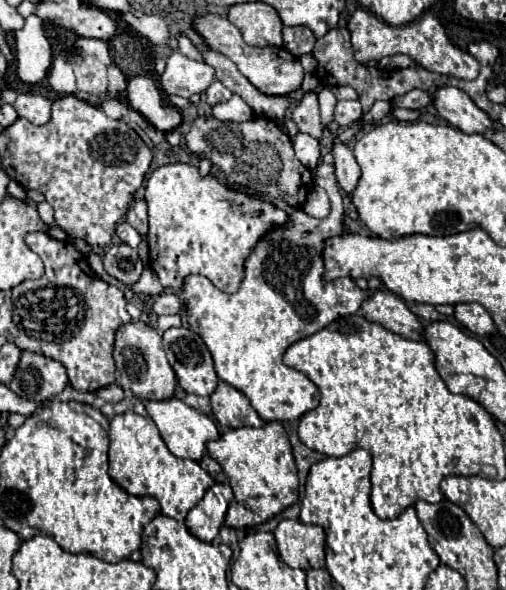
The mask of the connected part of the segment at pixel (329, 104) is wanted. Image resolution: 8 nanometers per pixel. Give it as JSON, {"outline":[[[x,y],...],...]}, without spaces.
{"outline":[[[324,88],[324,90],[322,90],[322,96],[318,96],[318,101],[321,123],[324,124],[324,126],[328,126],[328,124],[334,120],[336,98],[334,98],[334,94],[332,94],[328,88]]]}

